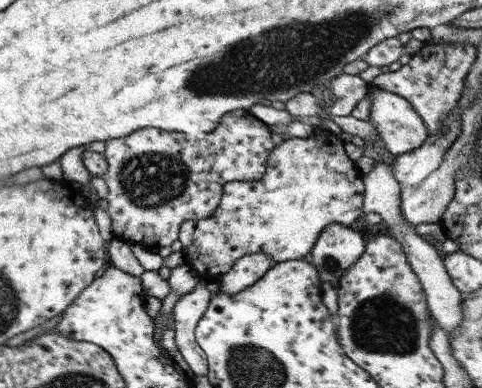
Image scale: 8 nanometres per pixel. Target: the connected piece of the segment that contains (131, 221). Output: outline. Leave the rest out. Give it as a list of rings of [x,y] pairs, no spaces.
[[[239,109],[222,115],[213,131],[201,135],[201,139],[150,127],[135,130],[121,138],[108,139],[102,153],[107,168],[101,178],[107,186],[105,212],[111,219],[114,239],[141,244],[146,248],[171,245],[178,239],[179,226],[185,219],[205,219],[217,209],[225,184],[231,181],[261,180],[269,152],[274,149],[270,137],[267,124],[259,121],[248,110]]]

